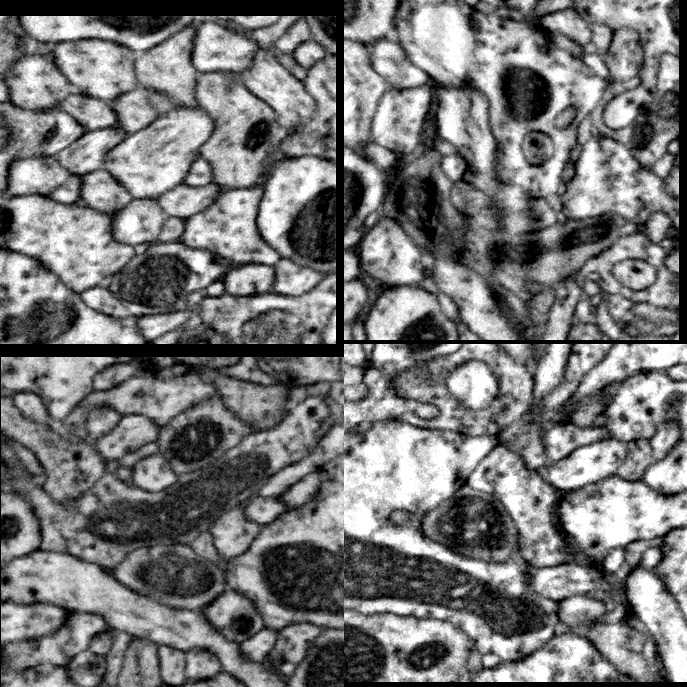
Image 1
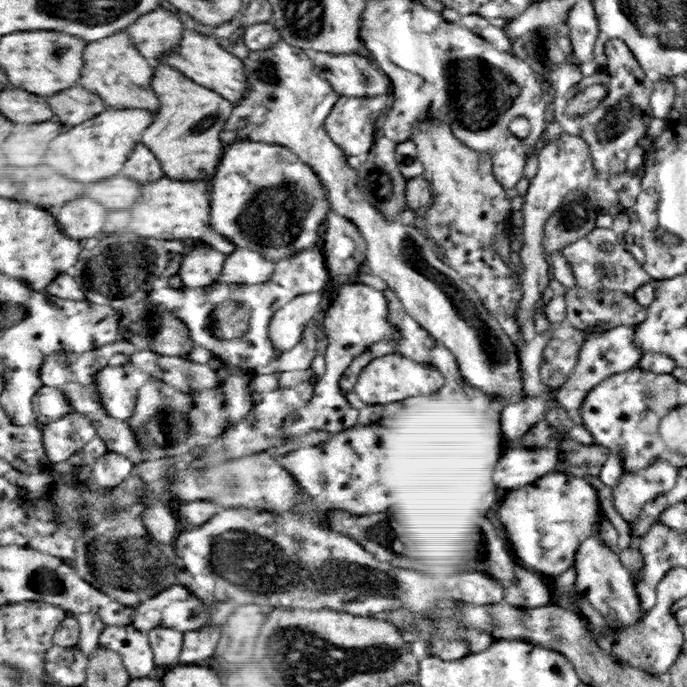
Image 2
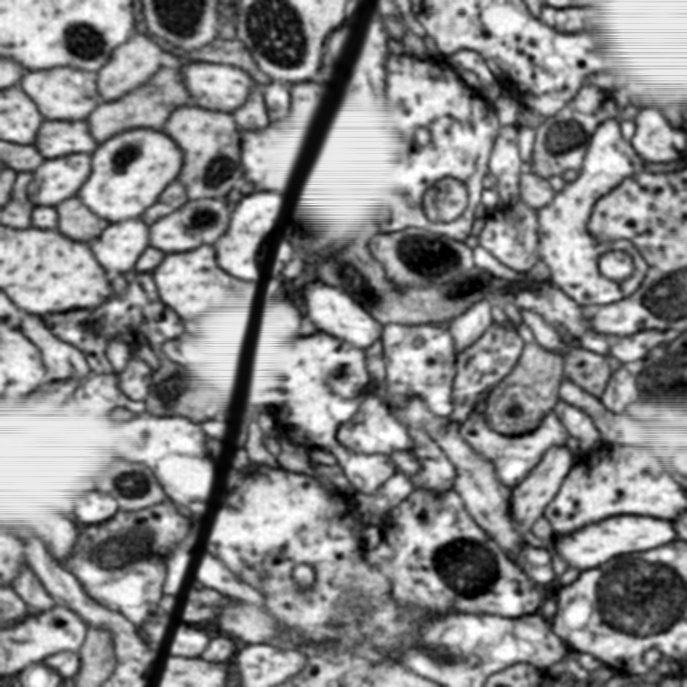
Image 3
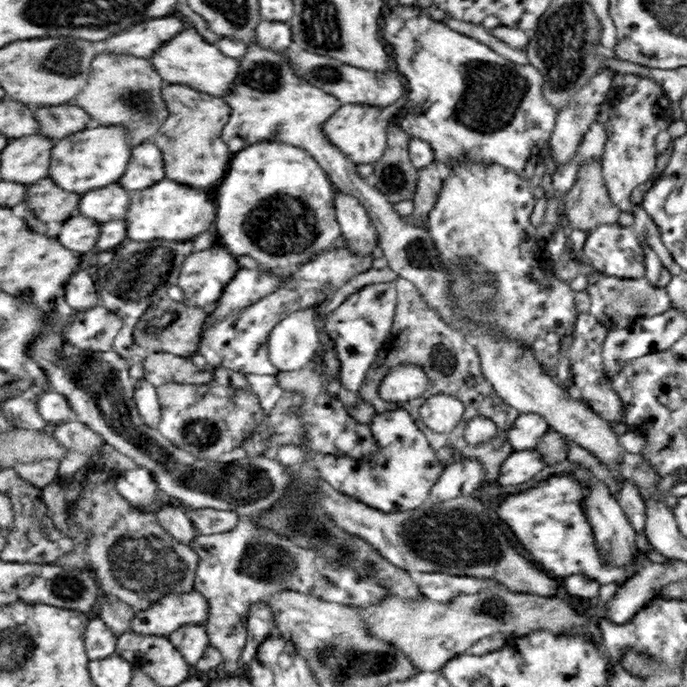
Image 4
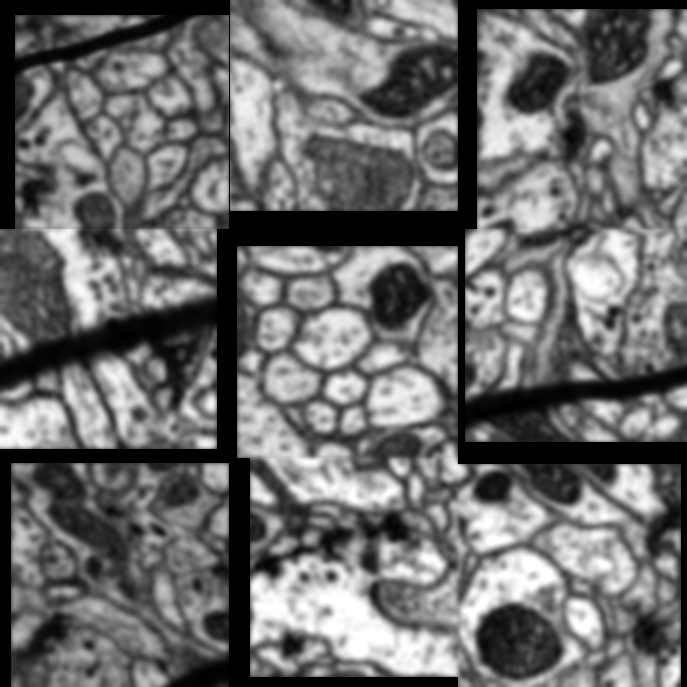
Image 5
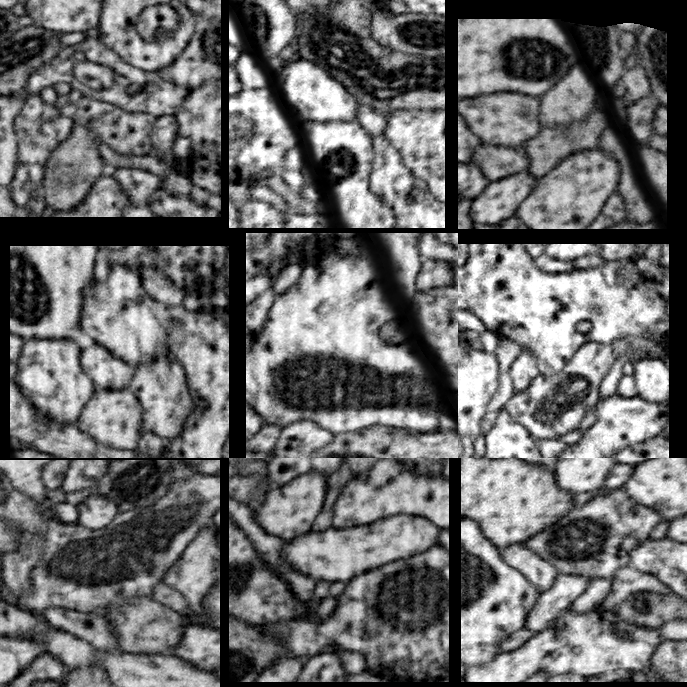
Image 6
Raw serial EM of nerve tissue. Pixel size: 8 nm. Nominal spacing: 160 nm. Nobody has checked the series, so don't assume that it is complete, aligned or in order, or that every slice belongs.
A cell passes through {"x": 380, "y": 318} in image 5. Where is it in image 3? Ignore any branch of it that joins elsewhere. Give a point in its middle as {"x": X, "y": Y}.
{"x": 134, "y": 66}

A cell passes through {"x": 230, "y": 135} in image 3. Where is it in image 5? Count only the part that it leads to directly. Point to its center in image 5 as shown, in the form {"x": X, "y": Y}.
{"x": 449, "y": 348}

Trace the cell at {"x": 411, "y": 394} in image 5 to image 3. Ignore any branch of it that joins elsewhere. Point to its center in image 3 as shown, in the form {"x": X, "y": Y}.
{"x": 192, "y": 284}

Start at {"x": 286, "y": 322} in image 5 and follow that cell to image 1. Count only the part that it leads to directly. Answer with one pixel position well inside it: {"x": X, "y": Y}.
{"x": 89, "y": 153}

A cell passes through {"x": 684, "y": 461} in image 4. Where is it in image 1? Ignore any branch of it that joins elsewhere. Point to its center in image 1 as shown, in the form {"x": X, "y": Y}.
{"x": 645, "y": 400}

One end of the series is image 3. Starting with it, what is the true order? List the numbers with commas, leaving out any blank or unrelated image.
3, 6, 1, 2, 4, 5

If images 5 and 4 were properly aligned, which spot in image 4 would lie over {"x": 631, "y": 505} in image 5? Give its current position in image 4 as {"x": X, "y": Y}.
{"x": 380, "y": 83}

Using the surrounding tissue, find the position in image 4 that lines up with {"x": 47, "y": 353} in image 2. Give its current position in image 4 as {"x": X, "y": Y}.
{"x": 65, "y": 362}

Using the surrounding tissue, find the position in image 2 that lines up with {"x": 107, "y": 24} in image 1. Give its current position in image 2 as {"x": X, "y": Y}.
{"x": 59, "y": 15}

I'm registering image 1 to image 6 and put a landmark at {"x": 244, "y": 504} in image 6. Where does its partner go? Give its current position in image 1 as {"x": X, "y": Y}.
{"x": 555, "y": 455}

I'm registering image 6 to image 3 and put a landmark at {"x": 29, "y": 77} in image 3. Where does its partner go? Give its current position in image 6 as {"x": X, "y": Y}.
{"x": 479, "y": 99}

